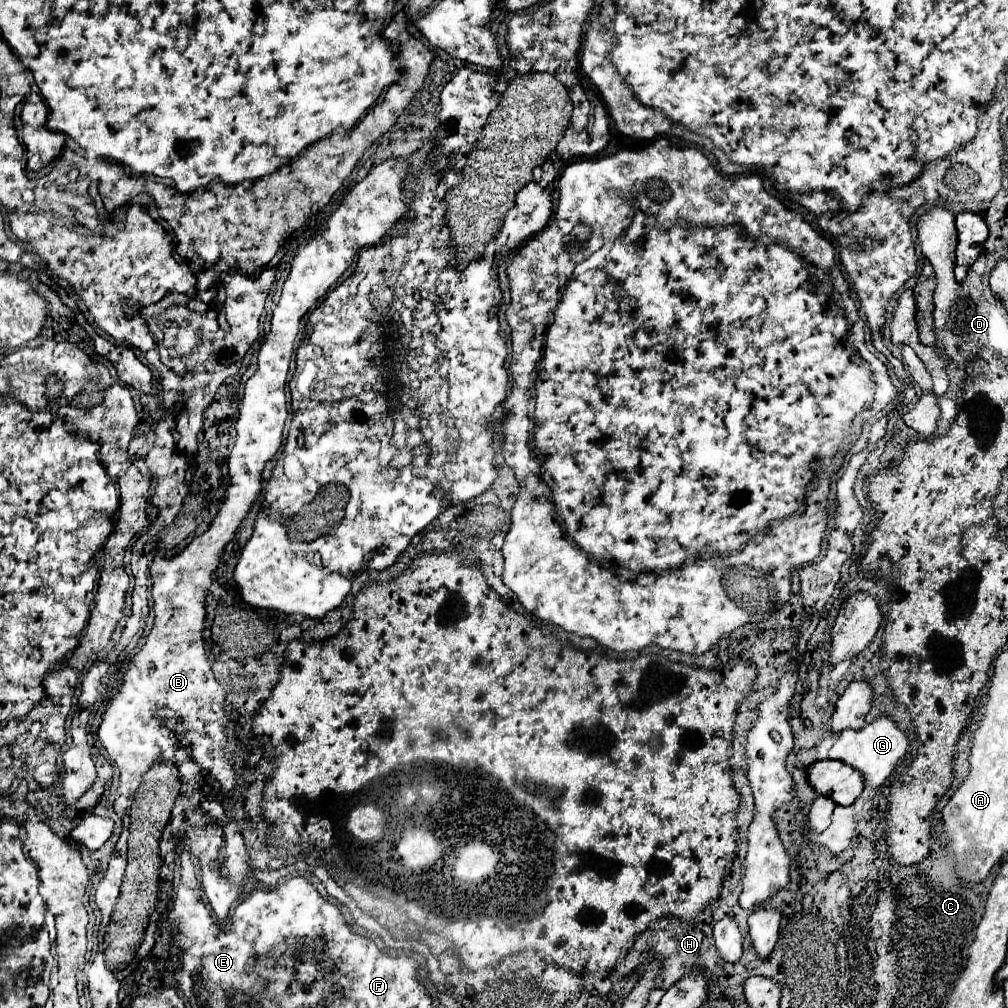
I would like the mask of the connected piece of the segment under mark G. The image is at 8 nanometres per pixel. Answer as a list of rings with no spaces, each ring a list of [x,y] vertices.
[[[880,716],[874,722],[866,724],[862,730],[842,730],[836,742],[832,744],[828,758],[842,760],[852,768],[860,770],[866,778],[866,786],[880,786],[896,768],[896,764],[904,758],[908,748],[906,734],[898,728],[898,724],[890,716]]]

